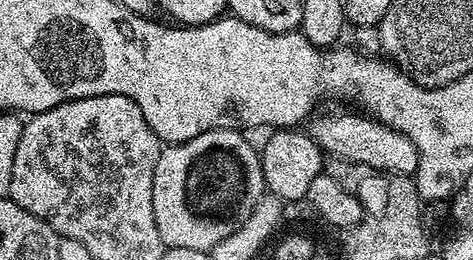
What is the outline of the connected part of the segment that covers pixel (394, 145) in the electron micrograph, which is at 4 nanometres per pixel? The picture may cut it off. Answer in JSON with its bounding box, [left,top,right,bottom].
[309,113,419,174]

